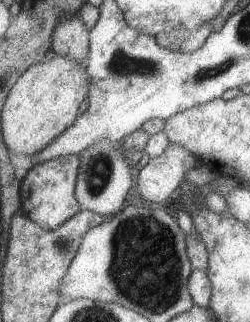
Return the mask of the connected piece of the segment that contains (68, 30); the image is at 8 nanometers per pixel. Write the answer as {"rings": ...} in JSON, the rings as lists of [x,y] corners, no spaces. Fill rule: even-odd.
{"rings":[[[80,16],[65,23],[55,32],[54,51],[66,59],[86,65],[91,46],[91,31],[86,29]]]}

